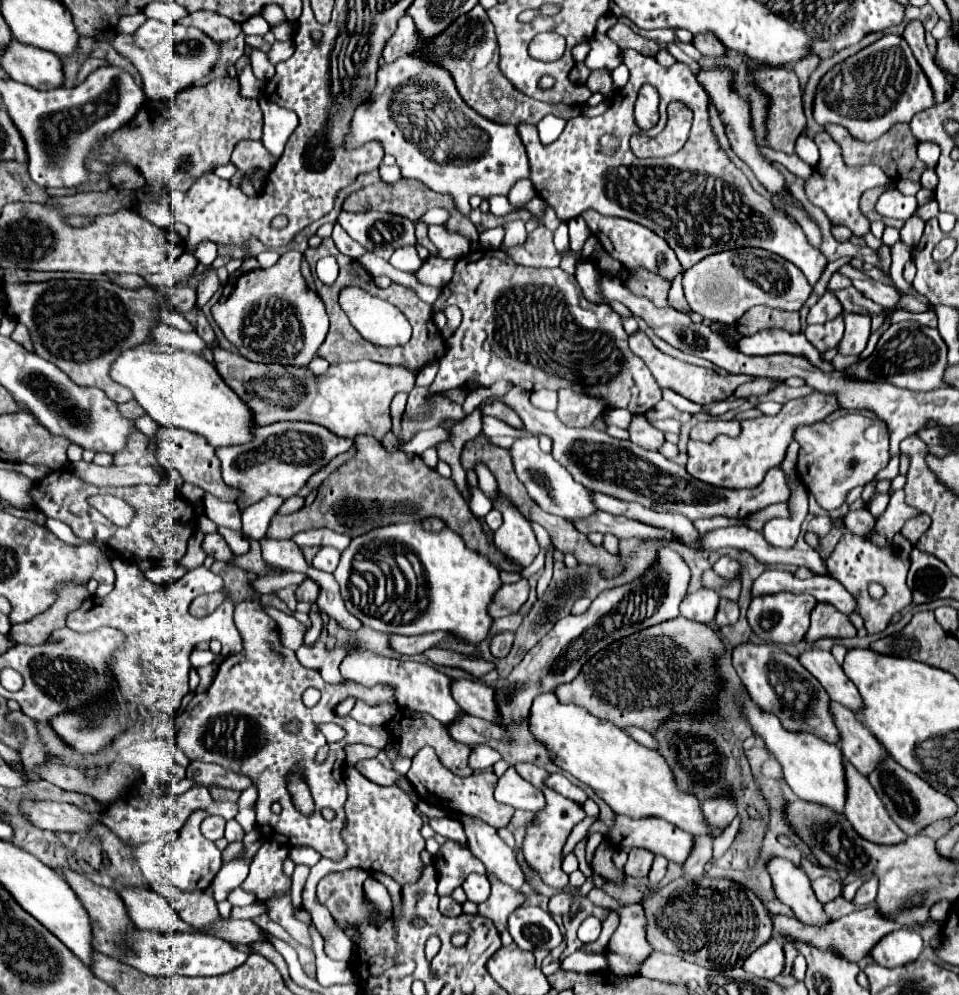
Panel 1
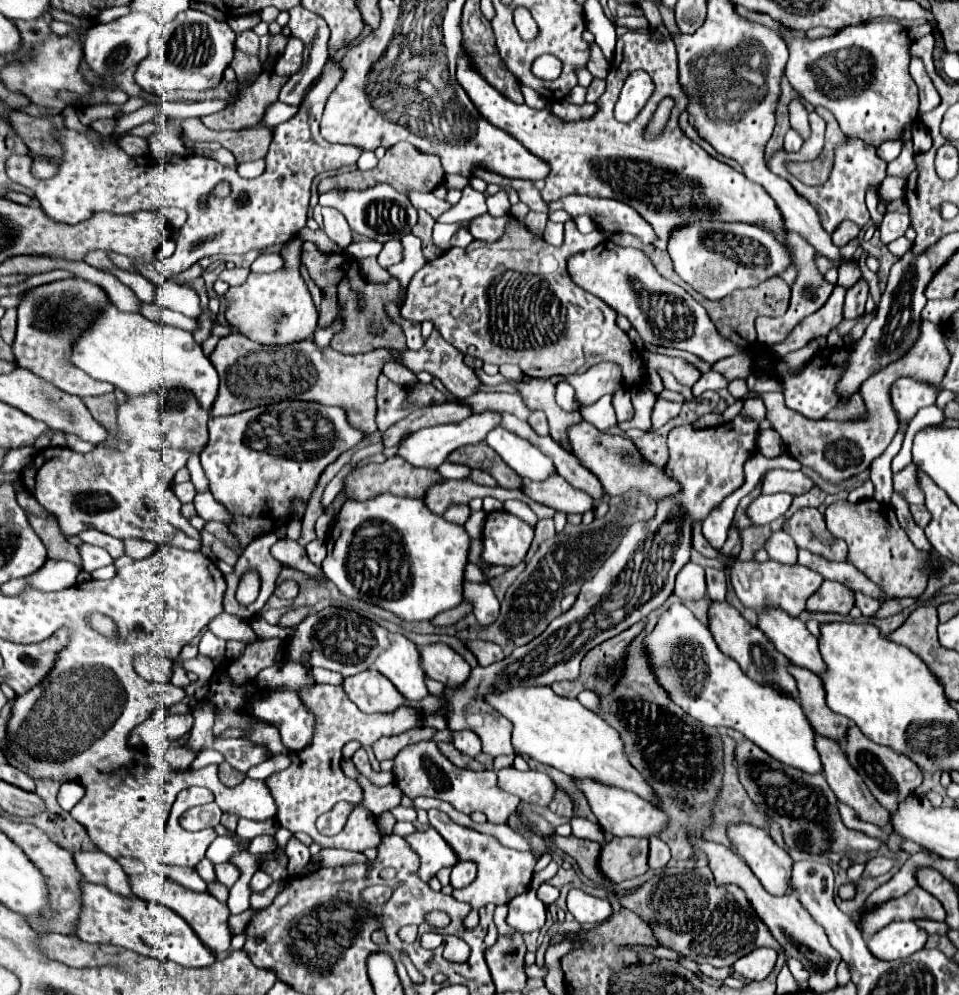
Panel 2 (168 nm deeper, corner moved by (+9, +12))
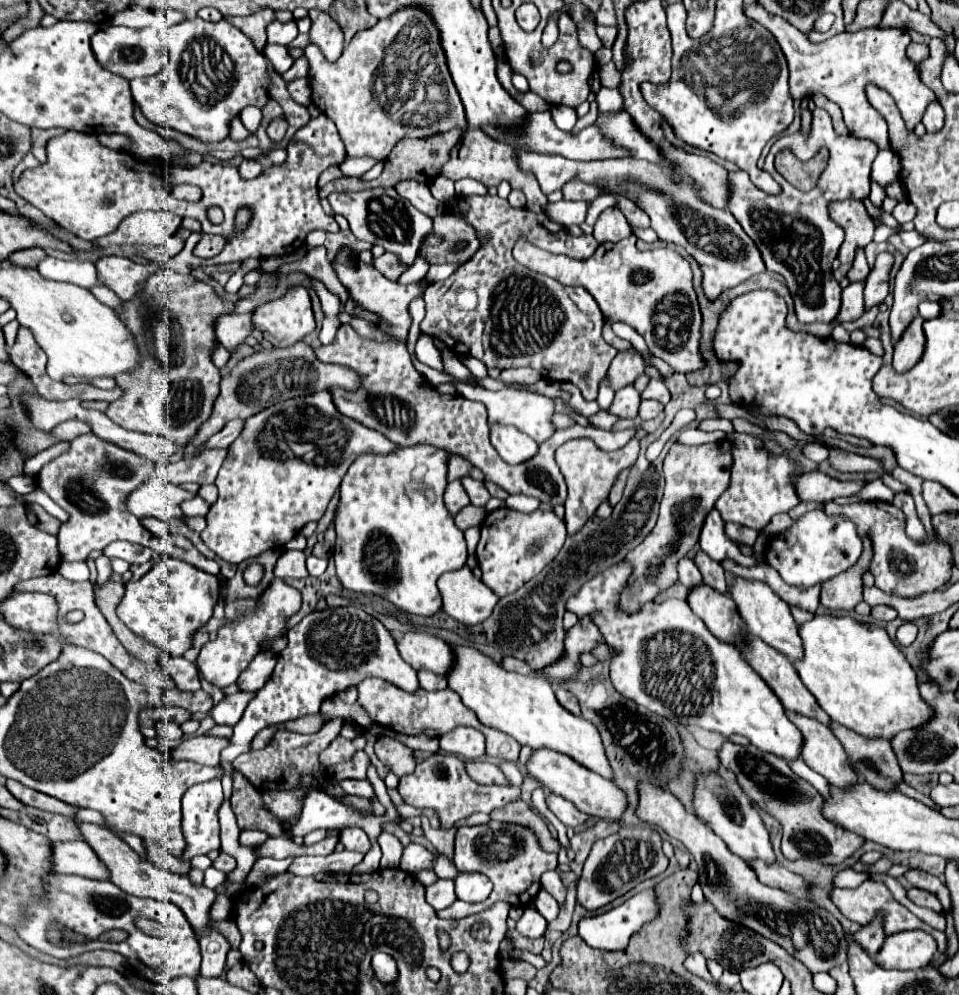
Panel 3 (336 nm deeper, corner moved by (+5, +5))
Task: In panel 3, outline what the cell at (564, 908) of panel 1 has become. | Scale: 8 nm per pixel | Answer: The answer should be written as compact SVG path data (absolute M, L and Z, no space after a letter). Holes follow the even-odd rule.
M539 891L539 895L535 897L535 903L537 903L537 911L547 919L547 921L553 921L557 919L559 915L559 903L547 893L547 891Z

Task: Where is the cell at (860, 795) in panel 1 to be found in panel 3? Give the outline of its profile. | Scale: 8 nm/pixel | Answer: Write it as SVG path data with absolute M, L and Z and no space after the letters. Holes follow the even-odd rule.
M787 711L787 717L795 723L795 727L803 735L801 759L813 771L823 775L829 781L829 785L849 787L859 779L847 761L847 753L843 751L843 745L827 725L821 725L817 723L817 719L793 711Z

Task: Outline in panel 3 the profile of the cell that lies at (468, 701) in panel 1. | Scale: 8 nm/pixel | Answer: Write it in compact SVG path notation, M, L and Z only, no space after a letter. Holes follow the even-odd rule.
M407 631L399 635L395 641L401 657L417 671L429 669L433 673L447 675L447 671L453 665L451 647L435 635L421 631Z

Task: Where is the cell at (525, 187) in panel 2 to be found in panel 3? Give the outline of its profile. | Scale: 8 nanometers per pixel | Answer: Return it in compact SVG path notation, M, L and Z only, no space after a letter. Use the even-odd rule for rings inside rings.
M469 129L459 143L455 143L455 147L449 153L449 161L441 167L441 177L447 179L463 179L463 177L471 177L481 181L485 187L495 187L501 183L501 179L507 179L511 183L513 189L519 189L525 193L527 197L527 209L541 213L547 207L547 197L541 193L541 187L537 183L537 179L533 175L527 175L527 171L519 171L519 163L515 163L515 149L507 143L499 143L491 137L487 137L483 131L479 129Z

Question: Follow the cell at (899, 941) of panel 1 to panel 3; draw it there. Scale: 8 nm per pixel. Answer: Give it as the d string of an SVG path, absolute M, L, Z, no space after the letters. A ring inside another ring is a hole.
M901 931L885 939L875 961L883 969L919 969L933 961L937 943L925 931Z

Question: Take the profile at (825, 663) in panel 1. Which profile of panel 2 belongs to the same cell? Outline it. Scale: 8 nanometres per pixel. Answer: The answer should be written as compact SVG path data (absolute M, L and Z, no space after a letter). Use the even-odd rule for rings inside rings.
M769 610L759 614L757 626L793 664L807 668L813 674L819 674L823 668L827 668L819 656L819 640L805 628L799 618L791 618L781 610Z

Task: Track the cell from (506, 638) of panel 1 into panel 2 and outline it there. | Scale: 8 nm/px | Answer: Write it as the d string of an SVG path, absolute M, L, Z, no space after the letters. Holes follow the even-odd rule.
M463 584L463 596L473 604L473 614L481 626L493 624L499 616L499 600L489 584Z

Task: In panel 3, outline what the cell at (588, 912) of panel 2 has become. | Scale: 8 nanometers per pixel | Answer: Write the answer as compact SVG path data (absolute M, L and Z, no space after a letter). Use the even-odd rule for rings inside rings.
M649 887L637 895L633 895L631 899L627 899L623 905L597 915L597 917L585 917L579 923L579 937L595 947L595 949L603 949L603 951L623 951L627 949L629 939L647 923L651 923L655 917L659 915L659 901L657 901L657 893L655 887Z

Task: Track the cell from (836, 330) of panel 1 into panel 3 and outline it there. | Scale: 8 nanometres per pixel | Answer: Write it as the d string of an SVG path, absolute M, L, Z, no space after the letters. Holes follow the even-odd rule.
M857 281L857 283L851 283L849 287L843 289L843 305L841 305L841 311L835 319L835 323L843 323L843 321L853 321L857 317L861 317L861 313L865 311L863 307L863 283L865 281Z

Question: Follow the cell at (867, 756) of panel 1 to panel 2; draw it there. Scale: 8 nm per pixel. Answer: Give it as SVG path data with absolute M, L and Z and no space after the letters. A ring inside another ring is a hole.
M795 664L789 666L789 672L797 678L799 700L805 710L805 716L811 722L811 726L815 728L815 732L819 736L825 736L825 738L831 738L837 742L845 740L851 720L847 720L845 716L839 716L839 714L831 712L831 708L827 708L827 700L825 700L825 692L823 692L823 684L821 684L819 676L815 676L813 672L799 668Z

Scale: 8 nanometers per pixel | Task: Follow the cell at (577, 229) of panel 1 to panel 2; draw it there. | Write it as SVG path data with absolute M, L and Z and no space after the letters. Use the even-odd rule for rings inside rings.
M569 220L569 238L565 238L561 248L549 246L543 240L533 240L531 232L511 224L507 228L507 236L493 244L474 240L467 248L451 247L447 250L449 256L443 252L439 258L427 262L411 278L401 314L411 322L431 320L441 332L443 340L447 340L461 354L481 358L485 364L517 364L529 378L583 374L597 362L613 360L621 366L623 384L637 388L643 384L647 368L629 336L615 324L617 314L611 312L611 308L607 308L607 304L603 304L603 300L597 296L583 292L583 288L573 284L573 280L567 276L569 256L591 250L601 242L605 242L601 232L593 230L591 234L581 234L573 220Z

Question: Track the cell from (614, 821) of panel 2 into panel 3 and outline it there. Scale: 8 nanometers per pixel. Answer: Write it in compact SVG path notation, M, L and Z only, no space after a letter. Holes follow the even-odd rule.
M547 749L533 751L527 761L527 773L531 777L535 777L539 783L543 783L543 787L547 787L551 793L573 801L579 811L589 813L593 817L615 823L615 821L619 821L621 813L625 811L627 801L625 801L623 791L617 789L609 779L603 779L601 775L589 771L587 767L581 767L581 763L575 763L575 759L571 759L569 755L559 755L555 751L547 751Z

